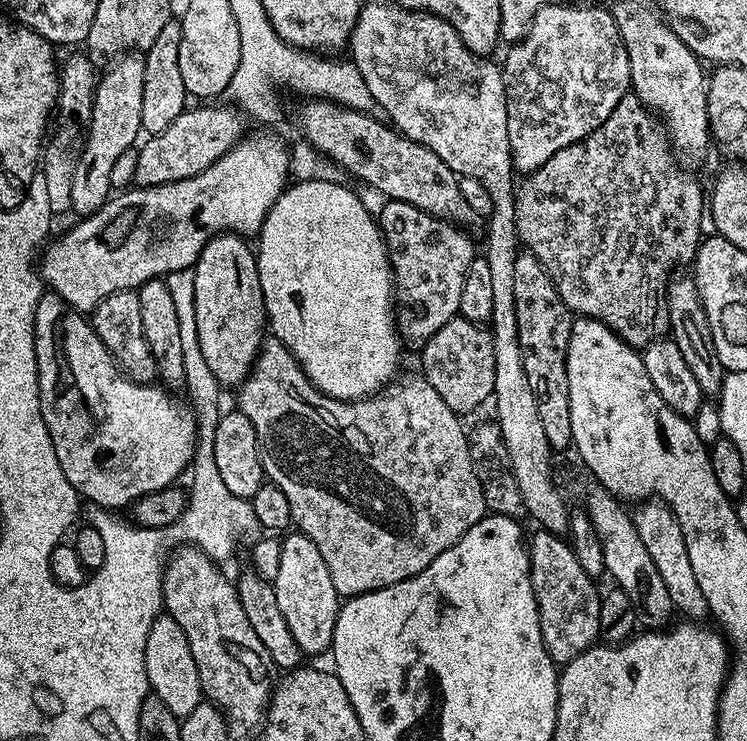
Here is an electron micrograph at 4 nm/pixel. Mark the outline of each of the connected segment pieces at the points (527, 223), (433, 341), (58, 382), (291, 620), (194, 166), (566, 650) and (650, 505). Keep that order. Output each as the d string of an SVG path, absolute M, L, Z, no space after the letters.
M629 94L620 99L618 106L598 126L598 130L591 132L586 138L558 150L554 158L547 160L538 170L527 173L524 180L519 181L516 193L516 229L520 235L519 243L527 251L534 254L534 258L550 274L562 302L577 317L597 320L602 322L614 334L618 334L625 342L637 350L642 350L650 342L661 339L669 331L668 326L668 282L671 270L675 264L691 265L696 258L696 251L700 248L702 233L706 228L706 204L704 208L704 192L700 184L687 172L689 169L681 164L672 151L672 144L668 140L668 132L663 124L653 113L649 112L647 106L634 94Z
M459 314L424 341L419 371L438 390L442 402L458 414L472 412L479 404L489 403L494 390L494 338L491 327L470 322Z
M51 290L45 291L41 296L38 306L34 310L34 350L36 351L36 365L38 366L38 394L40 395L40 409L42 418L46 422L46 430L50 430L50 442L54 442L54 454L58 454L58 466L62 466L62 474L74 486L74 490L85 501L97 504L100 510L121 510L149 496L151 492L157 492L163 488L173 487L180 475L189 471L192 455L196 452L196 414L187 407L179 408L171 400L169 393L163 387L152 384L135 384L116 367L116 359L108 353L102 338L92 329L91 323L81 313L67 304L58 293Z
M292 530L280 540L282 546L282 566L278 566L278 578L274 582L278 594L278 607L286 617L286 626L290 626L290 634L294 634L294 642L298 642L301 653L316 656L319 652L327 653L332 647L334 626L338 622L338 614L342 598L334 590L334 582L330 582L330 570L326 570L326 562L322 562L322 554L318 554L318 546L309 536L299 530Z
M208 106L206 108L185 109L184 113L174 118L166 130L149 135L139 147L138 170L135 183L141 188L169 184L201 173L229 152L243 139L243 115L232 106Z
M536 530L533 536L531 533L527 545L530 582L538 602L544 645L553 662L563 666L600 640L598 606L601 593L596 592L597 581L582 570L571 543L563 535Z
M649 498L635 505L632 512L634 530L642 537L646 551L658 566L658 574L662 574L662 582L666 582L666 590L670 590L672 607L677 613L682 612L689 621L704 622L710 613L706 594L702 594L702 586L698 586L698 578L694 578L694 566L690 554L686 550L686 538L682 534L682 526L672 509L659 498Z

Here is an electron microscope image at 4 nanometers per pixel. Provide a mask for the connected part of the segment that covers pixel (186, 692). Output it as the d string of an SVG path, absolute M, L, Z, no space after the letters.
M167 614L157 615L155 619L148 625L146 650L142 653L148 686L154 695L166 702L166 706L170 706L177 718L183 718L190 714L190 710L194 710L194 706L202 703L198 666L194 666L194 654L190 654L190 642L186 642L182 626L178 626L178 622L174 622L174 618Z

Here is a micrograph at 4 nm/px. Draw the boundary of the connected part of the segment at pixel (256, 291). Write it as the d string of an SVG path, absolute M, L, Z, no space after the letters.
M221 232L210 242L206 242L202 254L192 268L192 273L194 274L194 314L198 322L198 346L202 346L202 358L206 358L206 366L210 366L214 378L218 378L221 386L228 384L239 386L252 373L256 356L260 353L260 344L266 335L262 282L258 278L253 245L245 237L238 236L234 232Z

